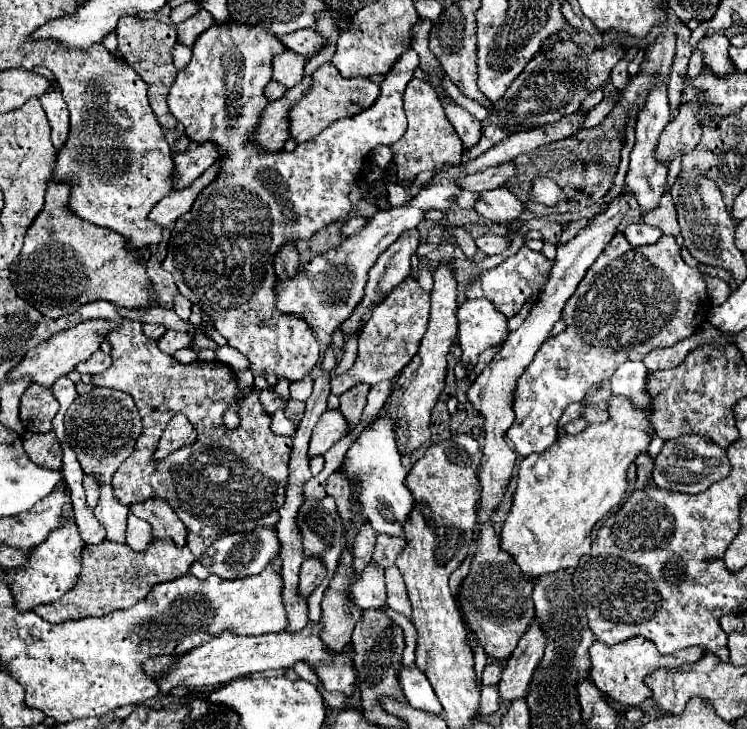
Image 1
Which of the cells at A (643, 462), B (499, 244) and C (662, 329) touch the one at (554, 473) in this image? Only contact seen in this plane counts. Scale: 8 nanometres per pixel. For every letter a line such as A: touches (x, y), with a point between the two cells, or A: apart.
A: touches (638, 455)
B: apart
C: touches (545, 449)

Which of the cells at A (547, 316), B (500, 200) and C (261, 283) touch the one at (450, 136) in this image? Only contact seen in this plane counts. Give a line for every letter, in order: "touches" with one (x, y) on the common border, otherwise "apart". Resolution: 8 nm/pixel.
A: apart
B: apart
C: touches (404, 113)

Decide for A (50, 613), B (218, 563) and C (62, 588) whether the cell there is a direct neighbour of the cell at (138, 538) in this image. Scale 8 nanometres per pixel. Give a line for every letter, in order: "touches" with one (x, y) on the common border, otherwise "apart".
A: touches (138, 551)
B: apart
C: apart

